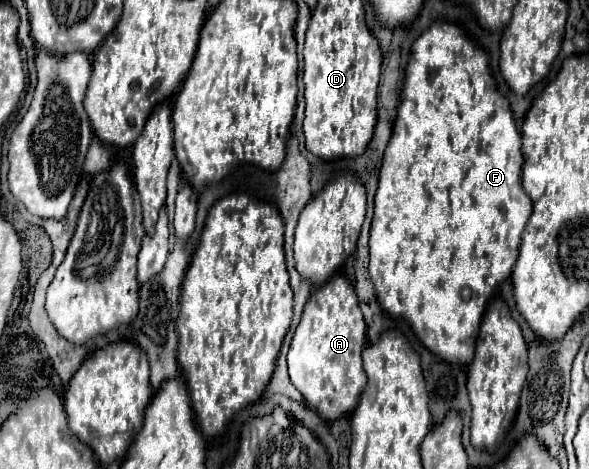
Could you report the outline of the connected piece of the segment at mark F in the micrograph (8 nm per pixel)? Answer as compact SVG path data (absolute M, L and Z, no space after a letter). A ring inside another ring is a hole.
M434 22L414 42L404 70L402 100L380 168L368 270L380 306L406 318L420 342L446 362L472 362L486 304L516 264L520 236L532 214L532 202L520 184L522 166L520 132L490 74L488 54L478 50L460 26ZM464 286L472 290L470 302L460 298Z

